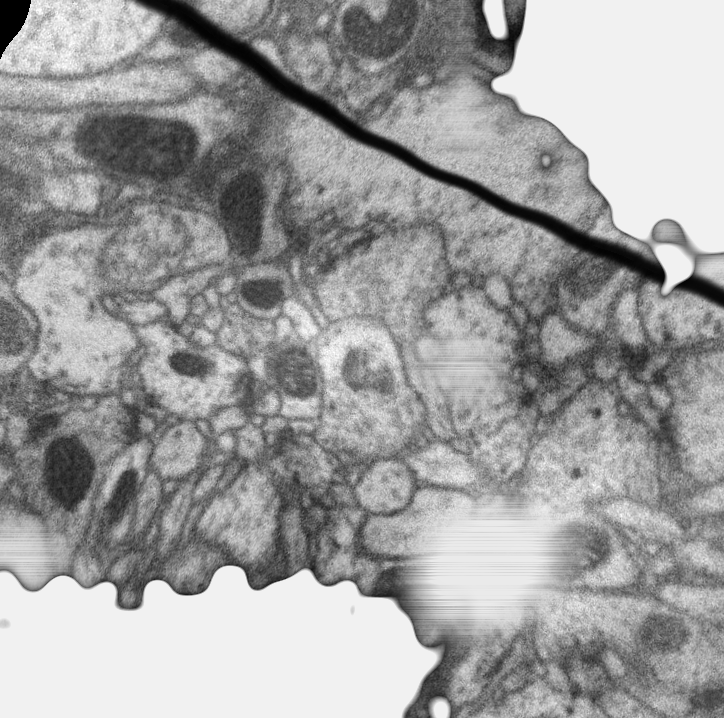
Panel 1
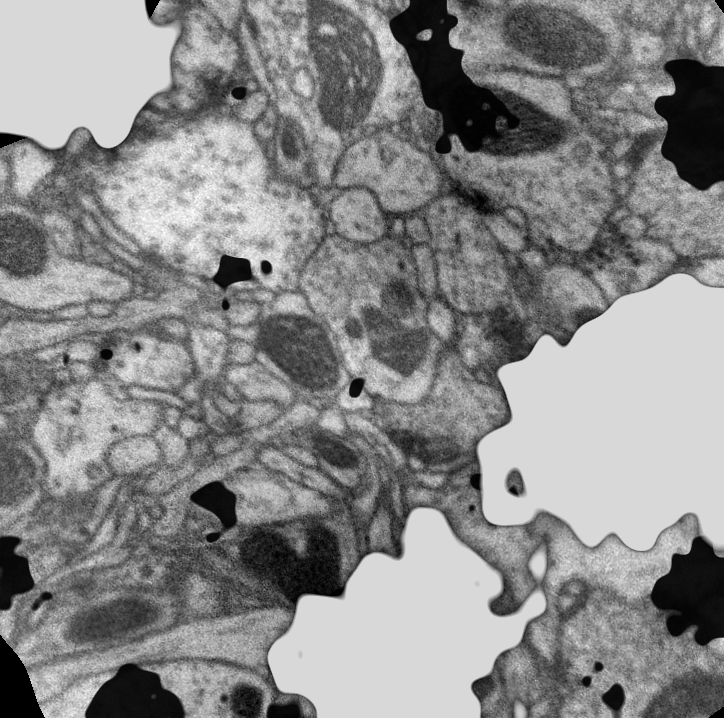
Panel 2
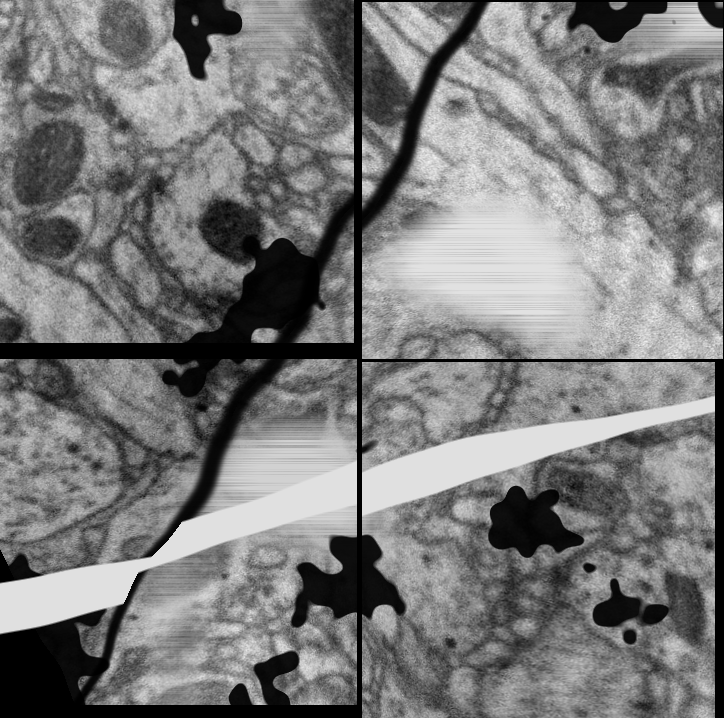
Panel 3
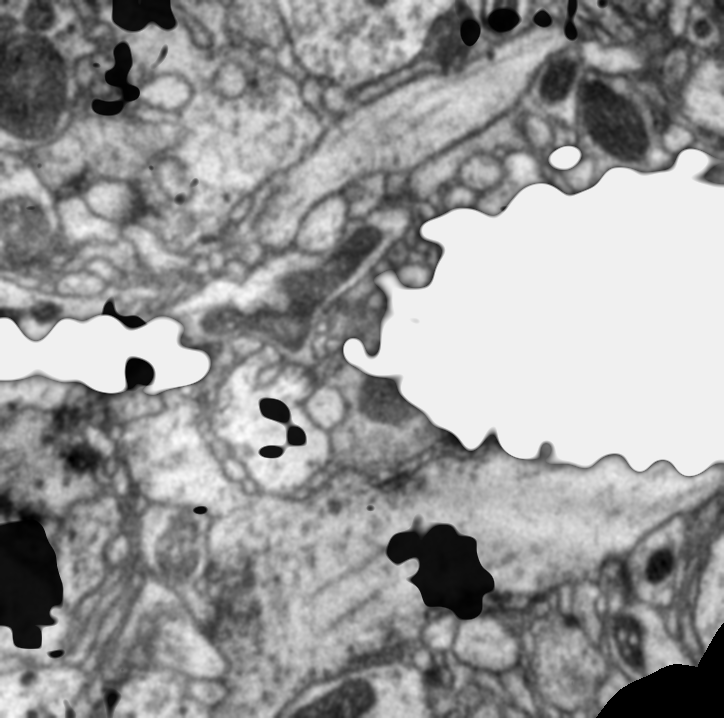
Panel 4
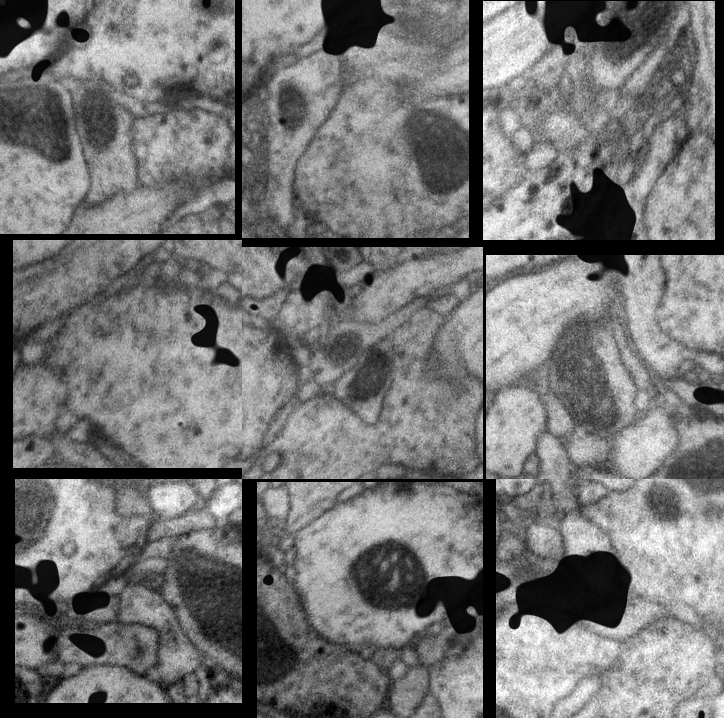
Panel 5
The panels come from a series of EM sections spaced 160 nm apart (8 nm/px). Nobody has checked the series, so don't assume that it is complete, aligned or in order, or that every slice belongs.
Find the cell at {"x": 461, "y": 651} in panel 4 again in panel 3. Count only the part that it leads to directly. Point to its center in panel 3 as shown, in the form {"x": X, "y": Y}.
{"x": 502, "y": 13}

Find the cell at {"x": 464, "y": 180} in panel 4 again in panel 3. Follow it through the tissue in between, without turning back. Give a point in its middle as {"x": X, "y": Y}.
{"x": 128, "y": 261}

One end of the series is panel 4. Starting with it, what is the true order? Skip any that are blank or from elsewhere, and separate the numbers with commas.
4, 3, 1, 2, 5

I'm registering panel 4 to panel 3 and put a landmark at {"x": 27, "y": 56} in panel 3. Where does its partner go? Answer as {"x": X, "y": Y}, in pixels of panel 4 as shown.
{"x": 699, "y": 134}

